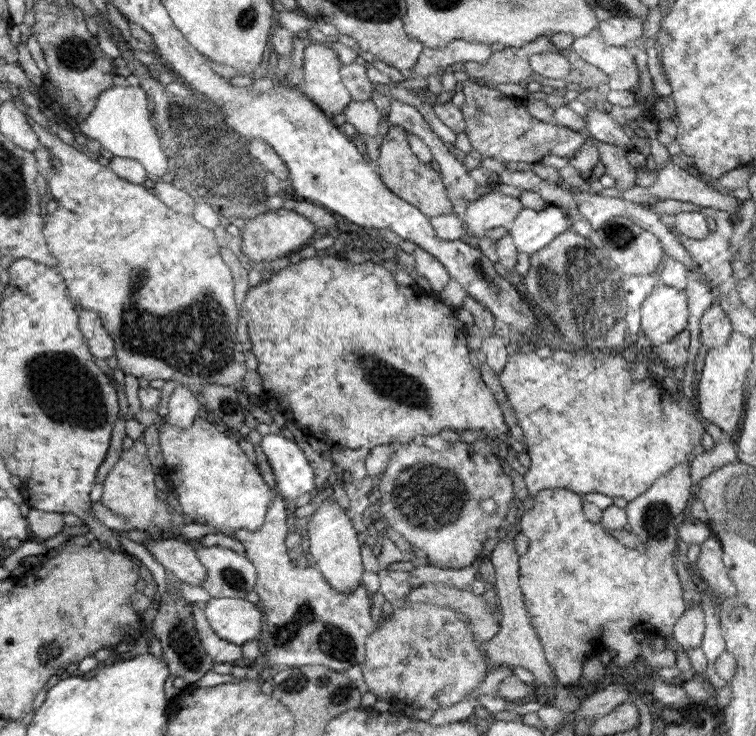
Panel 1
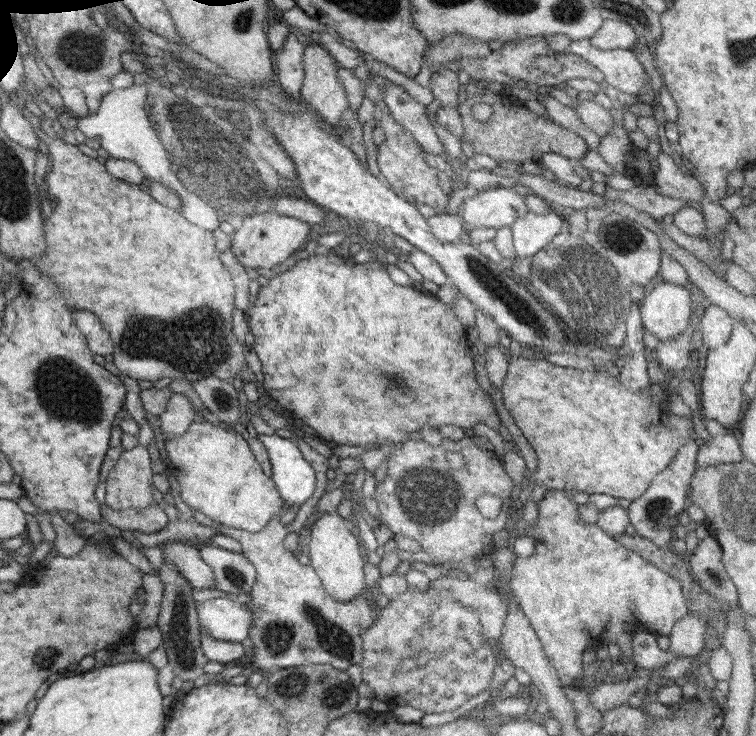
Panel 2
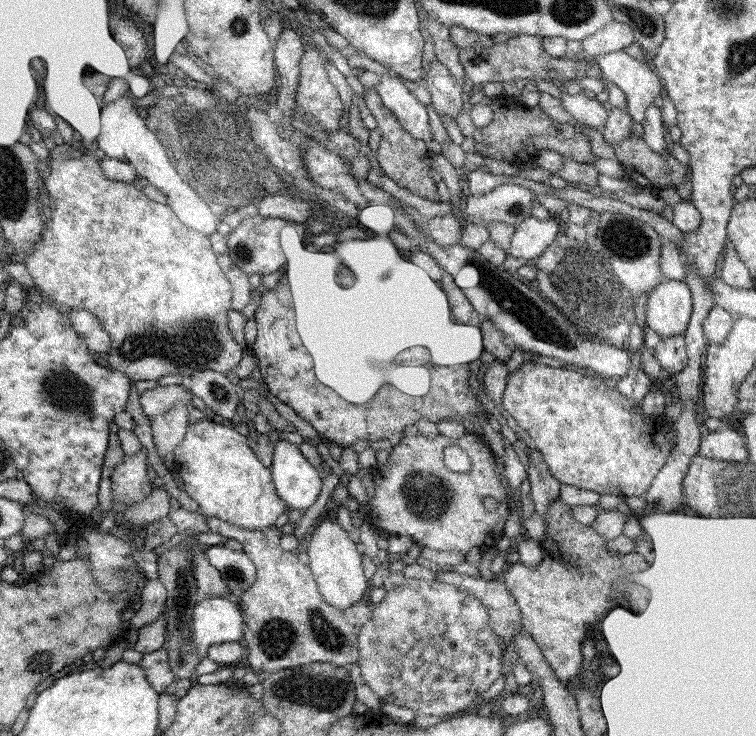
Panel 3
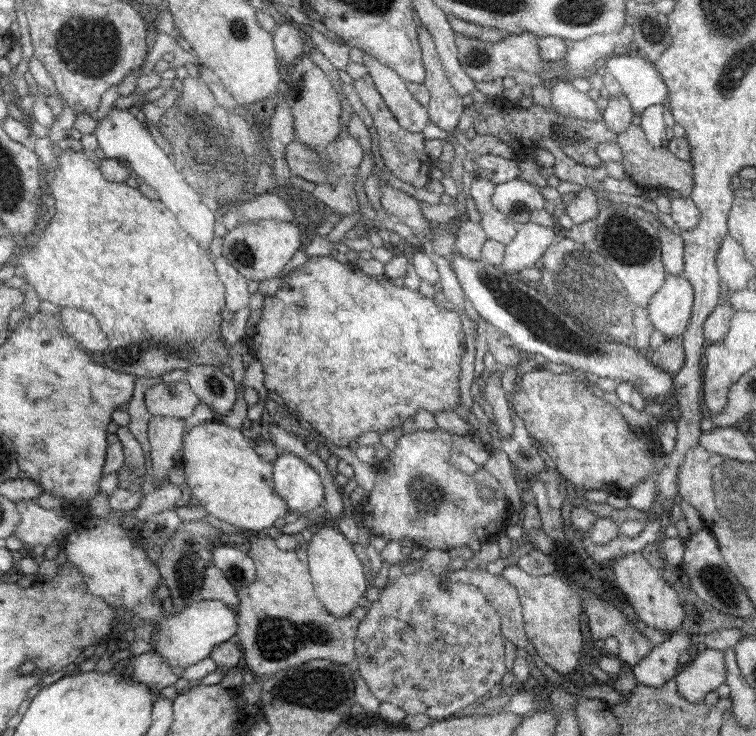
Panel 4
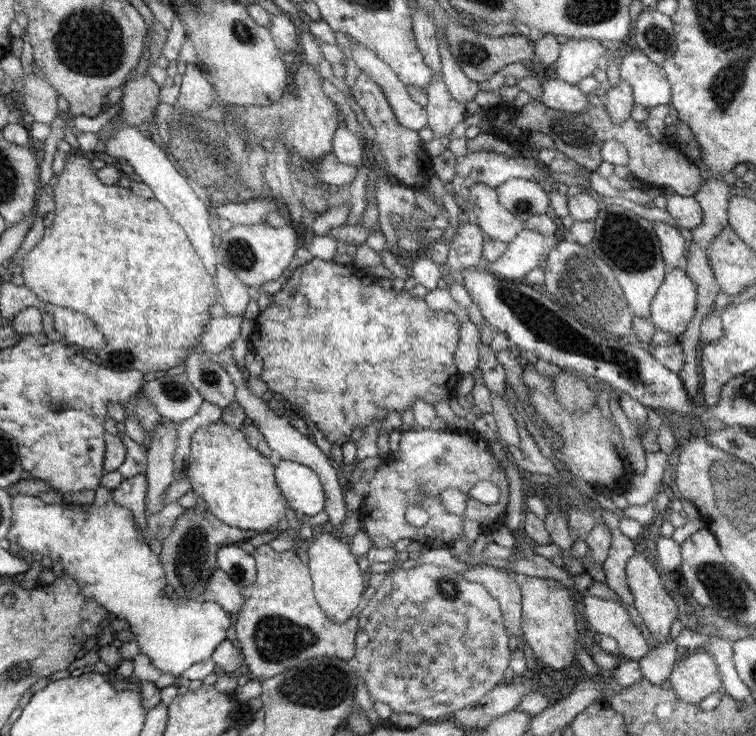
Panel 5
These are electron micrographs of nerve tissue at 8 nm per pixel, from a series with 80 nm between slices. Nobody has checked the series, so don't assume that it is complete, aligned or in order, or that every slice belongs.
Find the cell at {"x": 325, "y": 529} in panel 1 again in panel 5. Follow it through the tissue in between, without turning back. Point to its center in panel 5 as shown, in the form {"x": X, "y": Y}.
{"x": 338, "y": 583}

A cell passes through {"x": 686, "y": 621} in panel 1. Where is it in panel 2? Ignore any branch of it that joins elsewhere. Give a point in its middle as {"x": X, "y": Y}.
{"x": 687, "y": 639}

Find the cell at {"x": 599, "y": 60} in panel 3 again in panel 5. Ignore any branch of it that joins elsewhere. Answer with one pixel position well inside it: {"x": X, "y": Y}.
{"x": 649, "y": 87}

